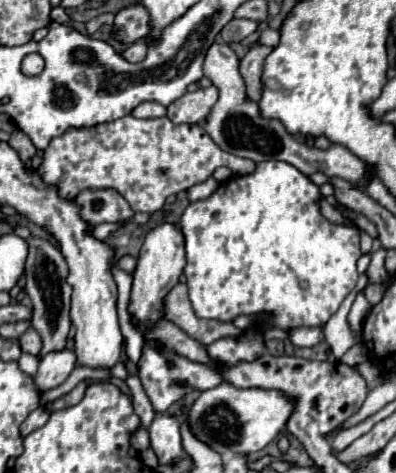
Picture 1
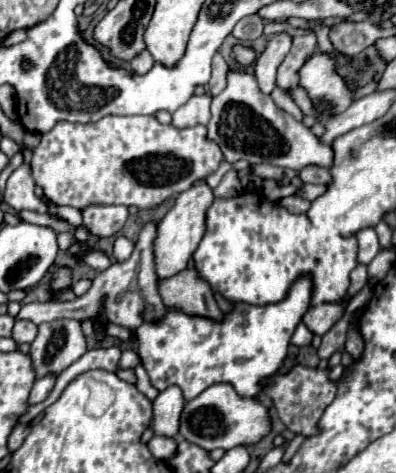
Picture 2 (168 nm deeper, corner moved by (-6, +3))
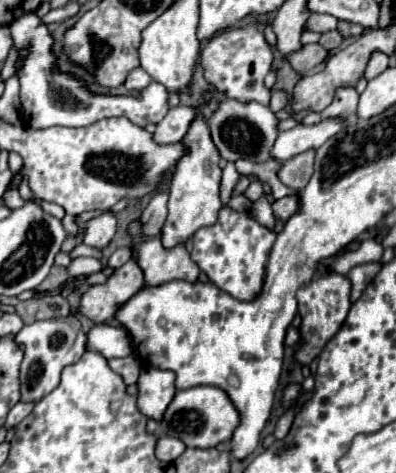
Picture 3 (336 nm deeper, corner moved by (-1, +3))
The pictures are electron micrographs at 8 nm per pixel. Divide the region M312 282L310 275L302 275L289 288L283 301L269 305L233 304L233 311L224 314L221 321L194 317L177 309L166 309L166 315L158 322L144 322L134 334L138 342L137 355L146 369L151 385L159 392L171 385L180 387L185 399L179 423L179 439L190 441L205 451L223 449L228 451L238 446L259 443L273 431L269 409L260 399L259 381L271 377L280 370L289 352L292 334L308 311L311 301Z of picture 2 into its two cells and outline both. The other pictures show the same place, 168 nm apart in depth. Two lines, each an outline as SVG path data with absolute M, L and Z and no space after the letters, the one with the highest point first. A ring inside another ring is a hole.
M302 275L289 288L283 301L269 305L250 305L248 303L233 304L233 311L224 314L221 321L194 317L181 313L177 309L166 309L166 315L158 322L144 322L134 334L138 342L137 355L146 369L151 385L159 392L171 385L180 387L185 402L192 401L207 386L215 383L229 383L242 398L260 397L259 381L271 377L280 370L289 352L292 334L308 311L311 301L312 282L310 275Z
M229 383L207 386L198 397L185 402L179 423L179 439L190 441L205 451L228 451L238 446L255 445L273 433L270 429L275 424L263 402L260 397L242 398Z

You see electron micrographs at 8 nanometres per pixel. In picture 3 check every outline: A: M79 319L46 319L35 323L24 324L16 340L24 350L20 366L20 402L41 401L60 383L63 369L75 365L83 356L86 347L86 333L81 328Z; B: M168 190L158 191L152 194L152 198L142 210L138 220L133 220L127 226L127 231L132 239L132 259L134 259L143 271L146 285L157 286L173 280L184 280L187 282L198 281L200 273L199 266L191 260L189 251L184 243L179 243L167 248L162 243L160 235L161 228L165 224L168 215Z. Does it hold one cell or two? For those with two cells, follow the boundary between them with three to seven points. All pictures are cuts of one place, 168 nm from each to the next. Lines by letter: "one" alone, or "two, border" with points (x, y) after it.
A: one
B: two, border (139, 219), (142, 229), (147, 234), (159, 234)

